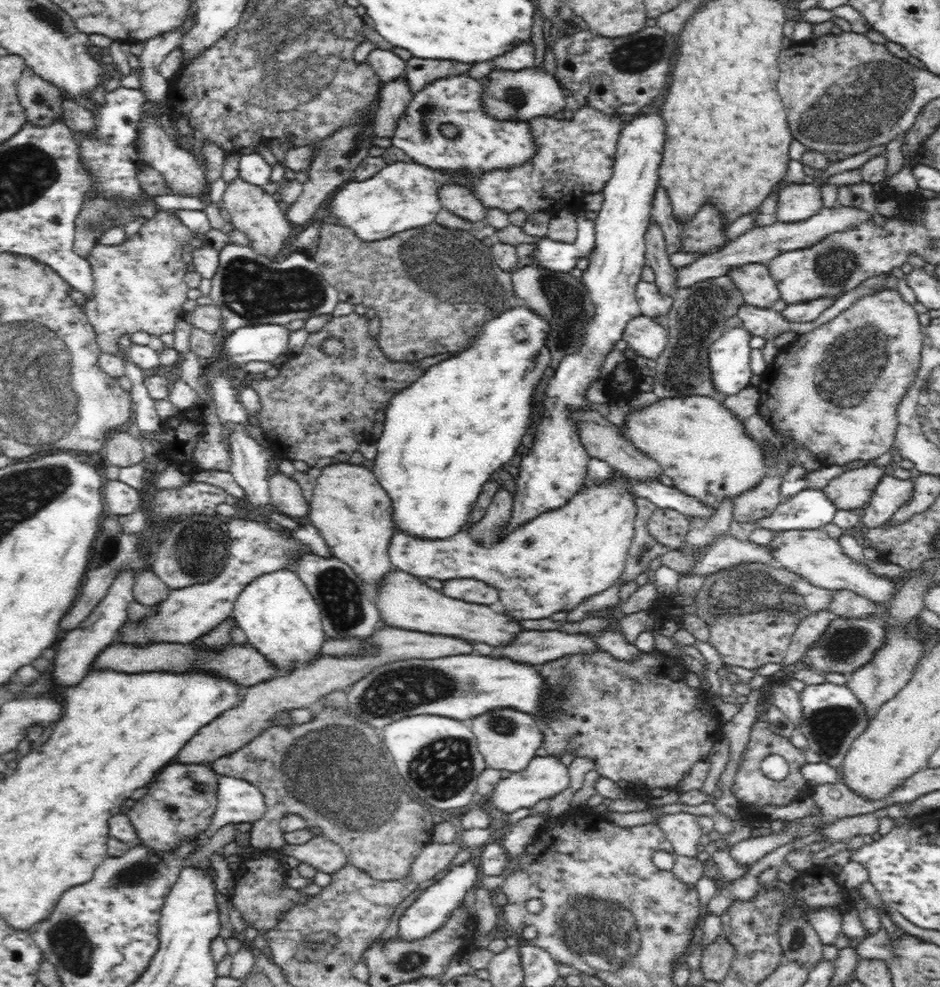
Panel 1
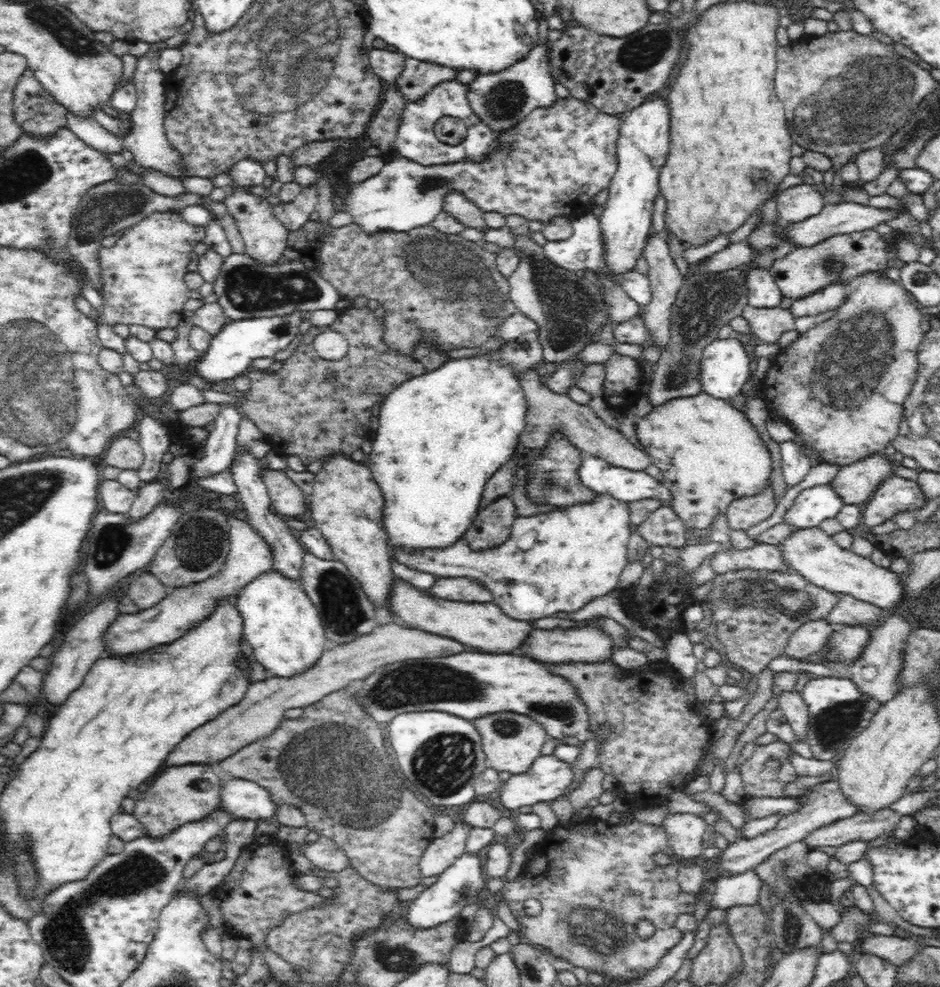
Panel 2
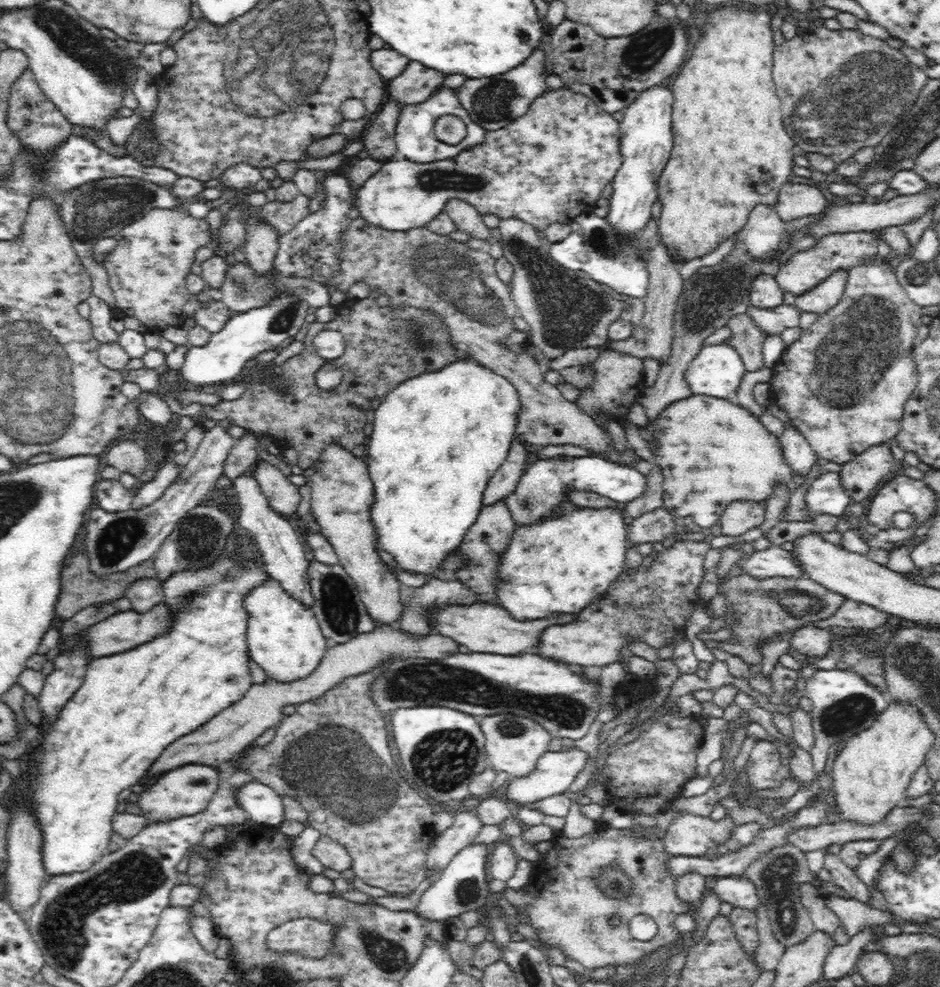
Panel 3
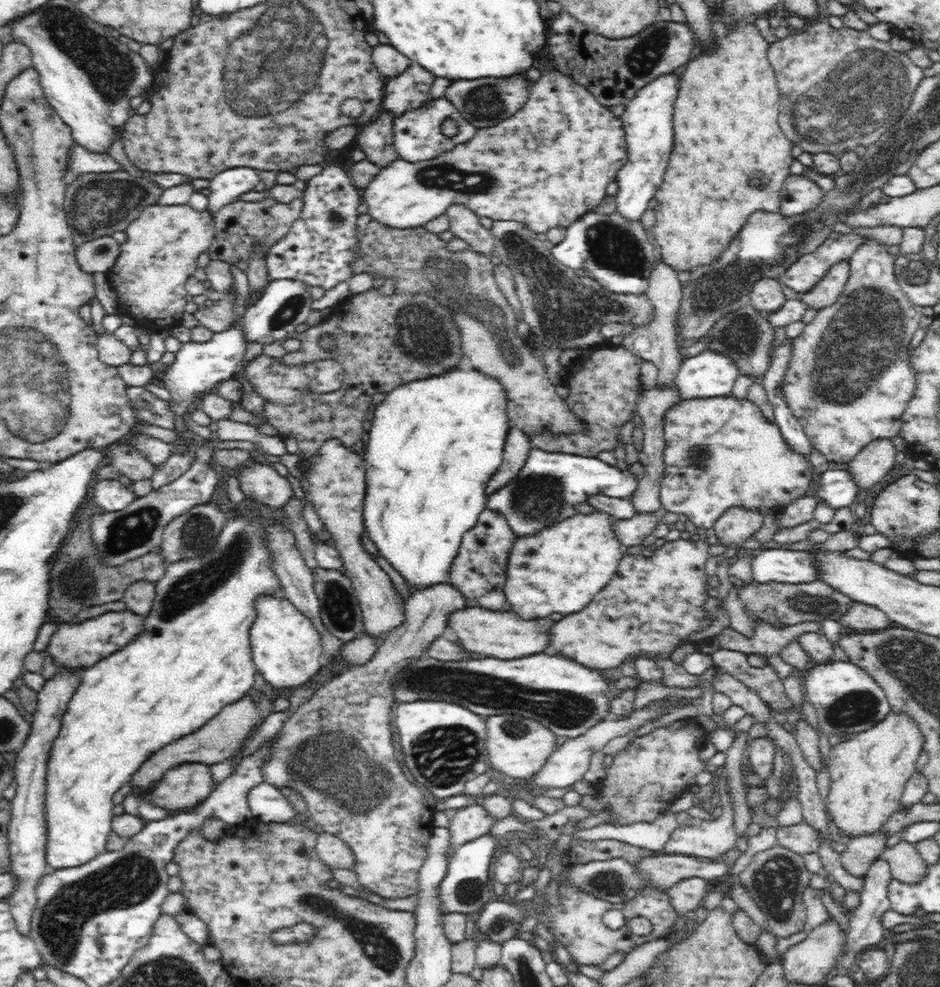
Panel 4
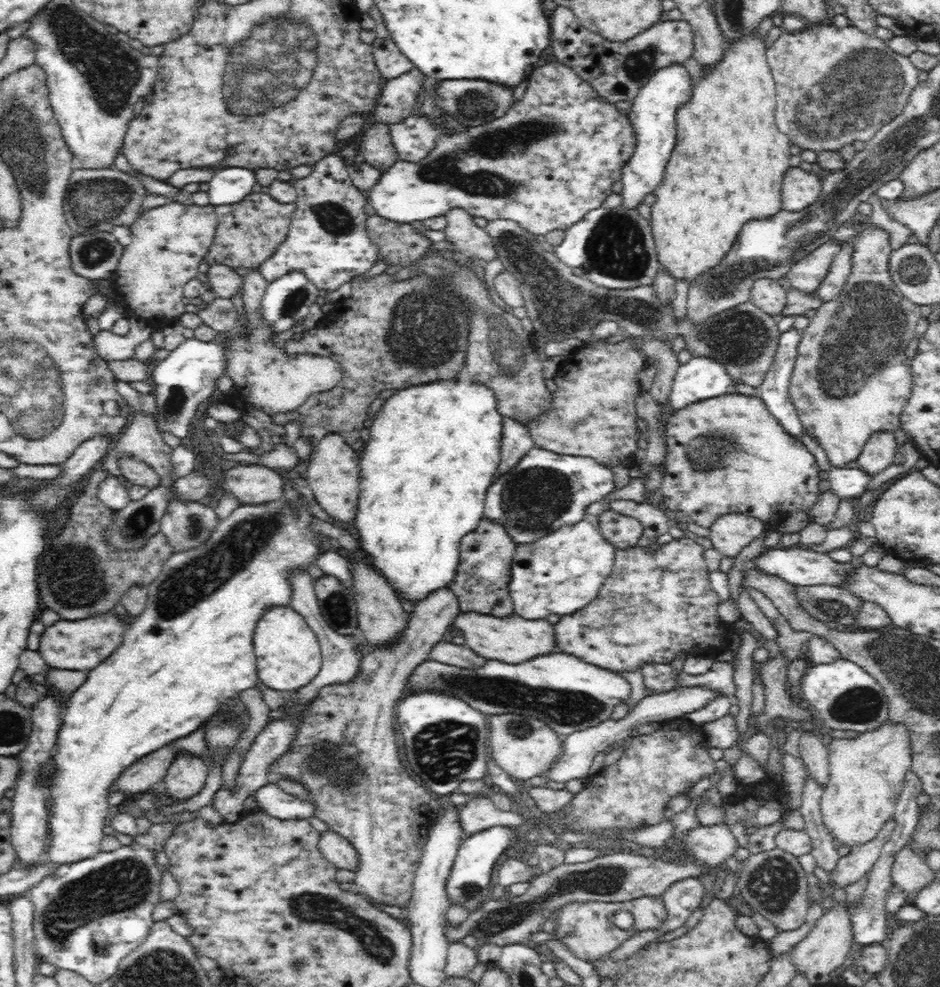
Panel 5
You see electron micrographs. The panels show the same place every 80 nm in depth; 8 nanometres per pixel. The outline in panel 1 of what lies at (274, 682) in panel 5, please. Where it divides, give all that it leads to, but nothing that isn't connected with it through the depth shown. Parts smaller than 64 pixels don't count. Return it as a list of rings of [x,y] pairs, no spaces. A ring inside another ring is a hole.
[[[284,568],[259,576],[244,587],[234,606],[232,615],[246,633],[248,643],[282,675],[310,665],[321,654],[326,642],[321,612],[296,572]]]

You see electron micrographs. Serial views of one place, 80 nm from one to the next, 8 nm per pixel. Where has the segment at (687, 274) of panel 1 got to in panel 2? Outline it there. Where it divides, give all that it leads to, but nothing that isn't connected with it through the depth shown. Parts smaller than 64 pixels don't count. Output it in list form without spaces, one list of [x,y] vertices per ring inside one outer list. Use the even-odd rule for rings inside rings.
[[[901,200],[899,202],[902,206],[896,208],[873,208],[872,206],[852,202],[826,204],[822,212],[819,212],[817,215],[801,222],[789,224],[786,239],[792,239],[794,244],[797,244],[799,248],[803,248],[814,246],[814,244],[818,244],[820,241],[837,235],[874,230],[877,226],[888,224],[890,220],[910,213],[907,204],[903,204]],[[746,241],[738,242],[728,245],[720,252],[714,253],[710,260],[700,265],[696,271],[700,274],[702,272],[724,272],[724,270],[736,268],[740,264],[746,264],[756,254],[758,254],[758,251],[750,247]]]

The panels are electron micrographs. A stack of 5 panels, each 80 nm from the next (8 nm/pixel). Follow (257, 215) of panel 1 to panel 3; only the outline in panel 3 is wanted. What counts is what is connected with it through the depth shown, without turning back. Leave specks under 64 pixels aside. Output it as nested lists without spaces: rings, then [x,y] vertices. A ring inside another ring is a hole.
[[[250,224],[246,232],[245,246],[242,250],[252,266],[254,274],[261,275],[272,268],[272,258],[276,258],[279,236],[267,224]]]

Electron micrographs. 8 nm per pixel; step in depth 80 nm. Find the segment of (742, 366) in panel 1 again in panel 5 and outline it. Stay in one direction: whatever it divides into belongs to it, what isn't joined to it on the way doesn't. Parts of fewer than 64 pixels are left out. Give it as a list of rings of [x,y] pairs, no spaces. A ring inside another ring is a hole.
[[[692,357],[686,364],[678,366],[672,380],[669,403],[671,410],[718,397],[731,392],[732,377],[724,365],[712,357]]]

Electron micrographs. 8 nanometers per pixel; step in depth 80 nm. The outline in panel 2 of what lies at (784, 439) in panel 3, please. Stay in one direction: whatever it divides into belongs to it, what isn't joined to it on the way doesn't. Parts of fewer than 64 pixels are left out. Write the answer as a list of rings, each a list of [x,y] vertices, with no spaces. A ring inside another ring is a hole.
[[[792,440],[780,443],[780,454],[782,473],[789,487],[802,482],[810,469],[815,466],[802,450],[802,445]]]

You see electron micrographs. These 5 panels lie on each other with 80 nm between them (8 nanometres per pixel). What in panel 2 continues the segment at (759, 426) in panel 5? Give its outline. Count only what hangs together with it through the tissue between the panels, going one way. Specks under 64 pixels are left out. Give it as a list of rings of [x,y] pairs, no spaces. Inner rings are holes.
[[[701,392],[696,396],[669,400],[641,418],[636,424],[636,432],[648,450],[650,461],[661,470],[663,485],[671,491],[669,507],[675,510],[685,526],[710,528],[714,518],[724,515],[733,500],[757,495],[768,486],[773,469],[768,447],[744,411],[724,399]]]

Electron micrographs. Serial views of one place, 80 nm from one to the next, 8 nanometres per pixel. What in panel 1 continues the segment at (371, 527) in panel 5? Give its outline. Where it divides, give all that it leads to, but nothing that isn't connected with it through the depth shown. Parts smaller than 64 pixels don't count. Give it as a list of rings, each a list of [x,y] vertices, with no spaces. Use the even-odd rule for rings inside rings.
[[[518,306],[514,310],[508,310],[508,312],[500,314],[498,318],[490,320],[482,328],[478,348],[470,346],[468,350],[460,352],[458,356],[442,360],[436,366],[428,367],[424,374],[416,379],[416,382],[400,390],[400,393],[394,394],[394,397],[388,402],[386,414],[382,419],[384,430],[381,430],[380,438],[376,442],[377,453],[373,458],[374,466],[371,470],[388,497],[392,499],[392,523],[394,523],[395,532],[408,533],[408,535],[424,539],[448,539],[464,530],[464,526],[471,520],[471,510],[478,500],[483,486],[497,474],[503,464],[507,464],[516,456],[516,448],[523,442],[528,428],[528,418],[531,418],[532,394],[535,394],[534,390],[536,390],[542,374],[551,365],[551,354],[547,346],[548,330],[551,330],[551,325],[547,318],[540,317],[540,314],[534,313],[528,307]]]

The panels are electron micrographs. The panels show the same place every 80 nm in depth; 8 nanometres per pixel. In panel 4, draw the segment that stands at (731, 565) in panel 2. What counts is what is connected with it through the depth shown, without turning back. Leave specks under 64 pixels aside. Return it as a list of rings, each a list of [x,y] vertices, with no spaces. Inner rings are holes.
[[[763,548],[755,552],[751,567],[758,582],[802,584],[820,580],[813,557],[802,550]]]

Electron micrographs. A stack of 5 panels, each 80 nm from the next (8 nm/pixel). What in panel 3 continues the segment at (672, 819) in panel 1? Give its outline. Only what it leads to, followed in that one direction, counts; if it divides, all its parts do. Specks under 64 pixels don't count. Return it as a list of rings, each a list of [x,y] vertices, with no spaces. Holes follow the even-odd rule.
[[[692,813],[681,814],[670,823],[665,832],[664,849],[673,856],[707,856],[708,853],[715,851],[717,846],[724,845],[730,840],[736,827],[732,817],[727,813],[719,820],[696,816]]]

